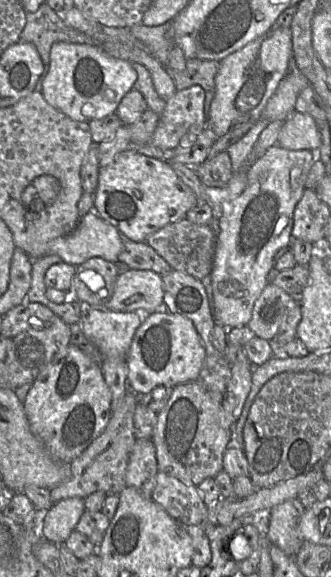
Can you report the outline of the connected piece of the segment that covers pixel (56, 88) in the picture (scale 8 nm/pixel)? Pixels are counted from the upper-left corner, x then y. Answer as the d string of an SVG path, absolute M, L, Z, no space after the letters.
M56 42L52 44L50 50L50 66L43 81L42 95L48 104L68 117L89 123L92 120L116 113L119 103L133 89L136 79L137 73L130 62L114 58L97 46Z

